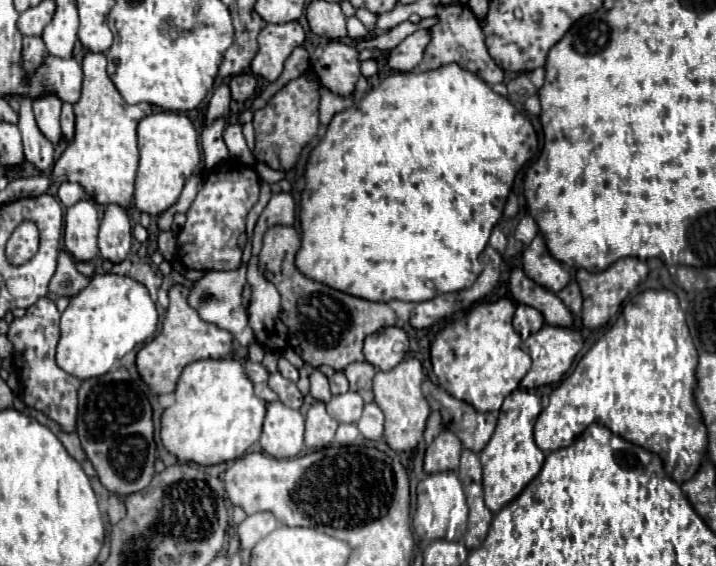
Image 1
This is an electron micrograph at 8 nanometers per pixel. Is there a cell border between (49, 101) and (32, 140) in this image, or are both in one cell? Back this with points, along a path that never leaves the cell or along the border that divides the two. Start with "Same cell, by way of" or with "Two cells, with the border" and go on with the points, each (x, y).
Two cells, with the border (32, 101), (32, 109), (36, 112), (41, 134), (57, 148)

